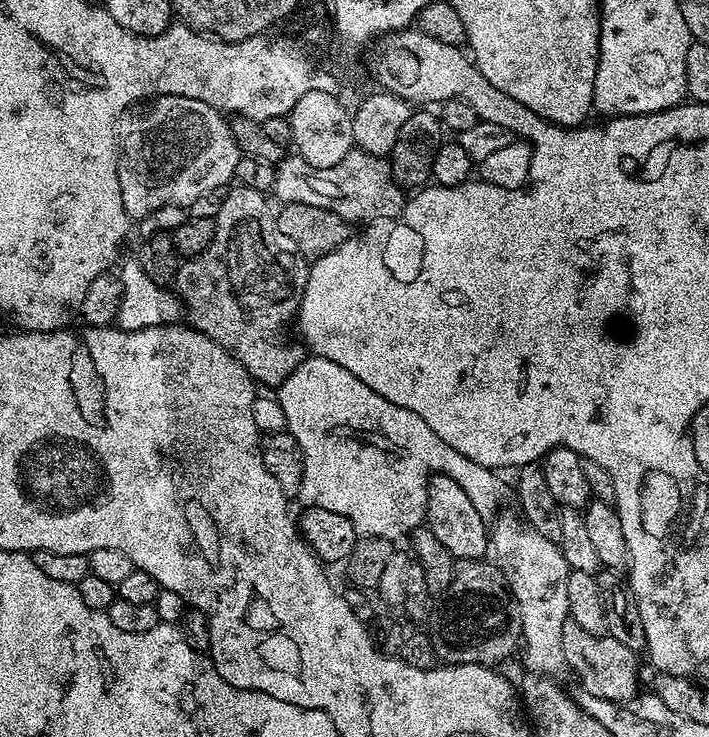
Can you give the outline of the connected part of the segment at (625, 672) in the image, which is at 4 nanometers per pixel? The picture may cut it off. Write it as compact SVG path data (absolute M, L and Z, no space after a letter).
M569 618L562 627L562 650L564 663L580 675L583 691L598 698L613 700L618 705L635 701L638 695L636 687L640 684L640 668L636 665L637 653L631 652L622 642L613 636L595 636L582 630L578 622Z

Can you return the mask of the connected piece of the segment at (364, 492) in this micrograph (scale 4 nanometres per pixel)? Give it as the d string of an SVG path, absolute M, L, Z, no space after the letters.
M311 354L287 376L278 386L278 403L286 431L291 434L300 447L302 454L302 486L298 497L304 508L321 508L334 510L334 514L342 514L342 518L350 518L357 537L381 536L387 540L399 541L399 536L407 537L425 523L424 507L428 497L428 479L433 474L449 476L460 481L462 490L474 502L474 510L485 518L492 518L501 511L500 503L504 500L504 484L497 473L486 466L478 466L478 462L470 462L454 446L446 446L418 414L406 410L402 406L394 406L382 394L374 394L366 382L354 378L346 366L338 366L338 362L330 362L330 358L322 358Z

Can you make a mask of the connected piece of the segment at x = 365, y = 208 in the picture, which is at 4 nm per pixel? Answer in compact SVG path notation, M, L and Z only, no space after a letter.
M354 150L338 162L338 166L333 168L319 168L310 166L299 154L285 155L279 164L275 165L274 186L271 195L280 199L281 205L285 204L305 204L306 206L322 206L329 208L338 218L347 220L352 226L367 226L374 220L393 221L403 210L406 203L405 189L397 184L392 176L392 165L387 159L379 156L372 156L369 152Z

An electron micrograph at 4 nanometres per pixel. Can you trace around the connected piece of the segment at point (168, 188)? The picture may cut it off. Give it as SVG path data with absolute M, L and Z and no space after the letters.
M158 96L136 111L123 121L119 129L116 161L118 182L122 186L122 206L126 206L126 214L133 221L145 220L162 206L193 204L200 196L215 193L215 188L233 183L242 153L234 142L231 123L215 108L189 96Z

